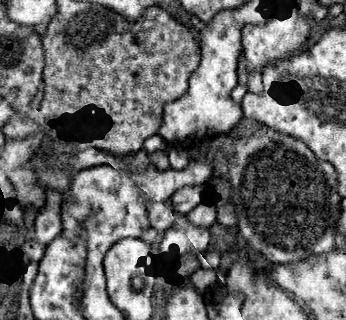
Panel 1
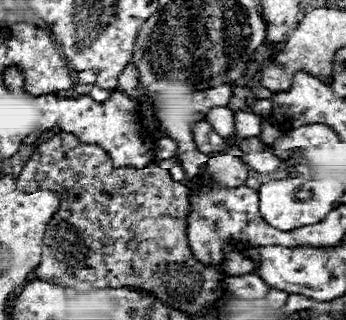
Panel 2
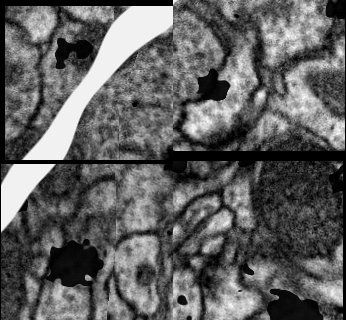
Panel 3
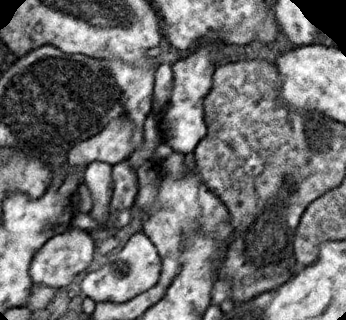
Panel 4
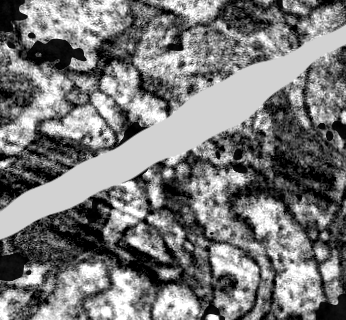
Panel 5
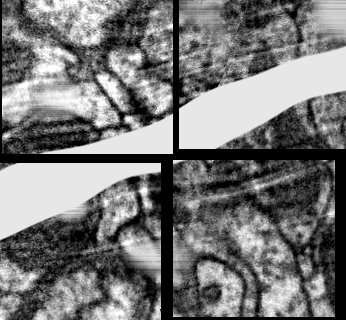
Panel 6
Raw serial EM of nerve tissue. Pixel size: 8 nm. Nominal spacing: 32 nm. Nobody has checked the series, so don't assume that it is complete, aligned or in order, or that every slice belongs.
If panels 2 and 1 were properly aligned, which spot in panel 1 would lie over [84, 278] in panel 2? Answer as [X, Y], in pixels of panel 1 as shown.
[53, 43]

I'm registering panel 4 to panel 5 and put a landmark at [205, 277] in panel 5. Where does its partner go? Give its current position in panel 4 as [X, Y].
[113, 250]

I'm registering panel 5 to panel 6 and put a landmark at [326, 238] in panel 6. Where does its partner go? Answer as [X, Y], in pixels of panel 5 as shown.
[342, 224]

